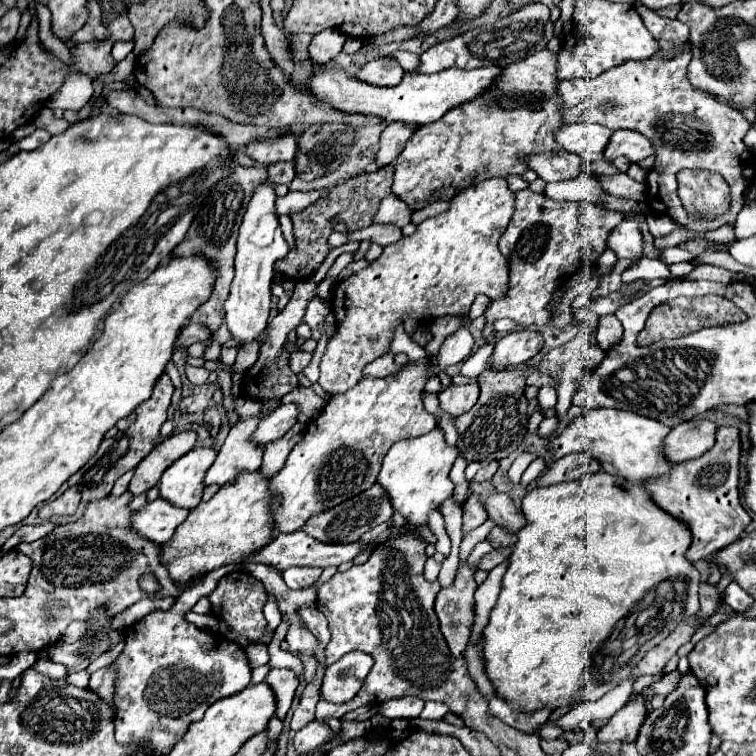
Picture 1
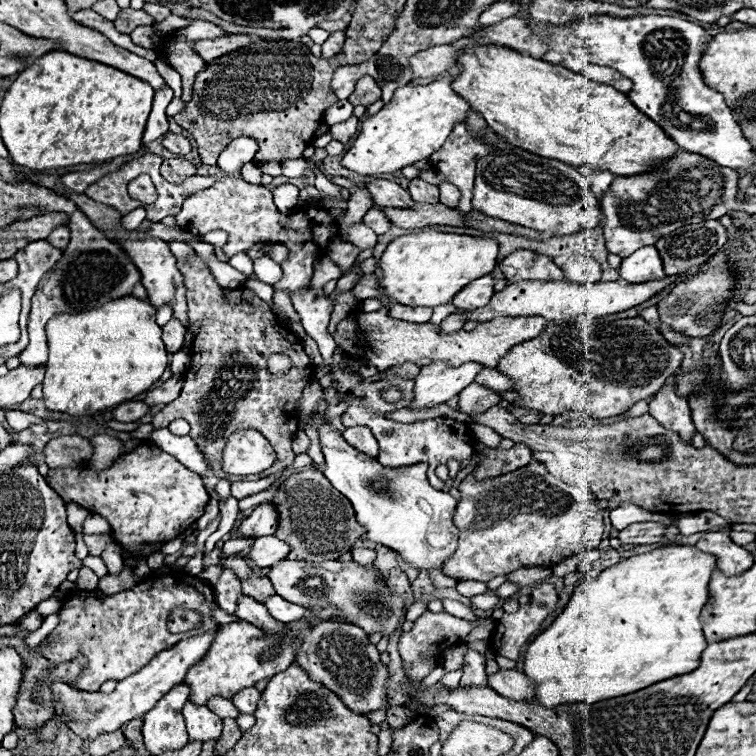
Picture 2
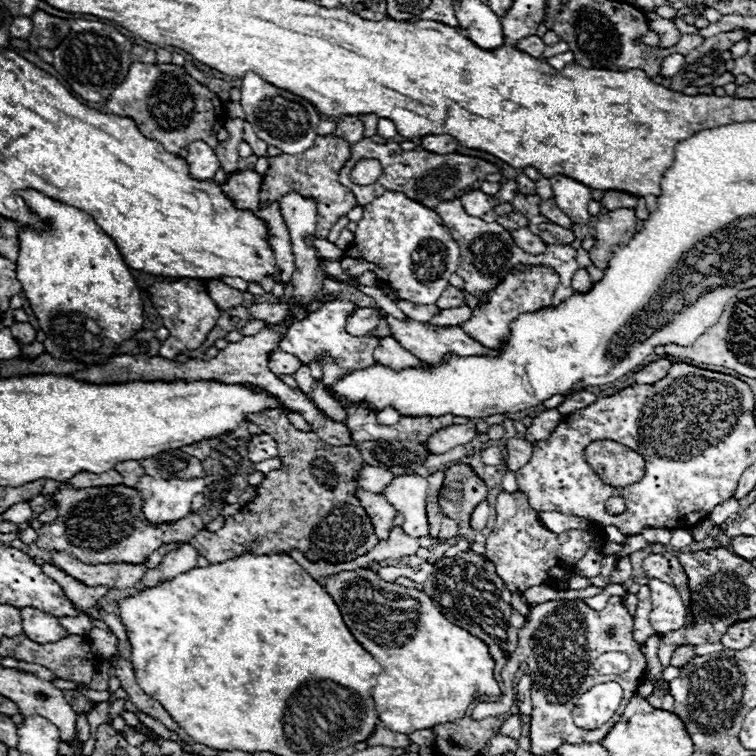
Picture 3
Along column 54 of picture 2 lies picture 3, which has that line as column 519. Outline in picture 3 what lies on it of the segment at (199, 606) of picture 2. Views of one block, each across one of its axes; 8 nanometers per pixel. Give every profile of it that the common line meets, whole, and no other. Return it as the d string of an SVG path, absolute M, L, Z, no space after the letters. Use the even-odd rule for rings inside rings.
M610 596L608 602L606 602L606 606L604 606L604 610L594 610L588 604L584 604L584 600L548 600L548 602L530 606L530 612L526 616L526 624L522 628L518 628L518 648L516 648L514 656L520 662L526 662L528 664L528 676L532 678L530 696L532 696L534 712L532 712L532 722L530 722L530 740L532 740L532 752L534 754L552 752L558 744L564 744L564 742L570 742L570 744L576 744L576 742L582 742L582 740L600 742L612 726L620 719L624 708L630 700L630 696L642 684L642 676L644 676L644 670L646 670L646 658L644 658L642 650L640 650L640 644L632 638L632 630L634 630L632 624L634 624L634 620L626 612L620 596ZM608 628L614 628L616 630L616 636L614 638L608 638L608 634L606 634ZM606 652L624 652L630 658L630 670L624 672L622 674L622 682L618 682L622 686L622 690L624 690L624 698L620 708L606 724L601 726L601 729L582 730L572 720L574 700L582 692L588 692L594 684L600 684L600 682L606 682L606 680L614 680L614 682L618 680L614 676L600 676L594 670L594 666L592 666L592 662L600 654L606 654Z

